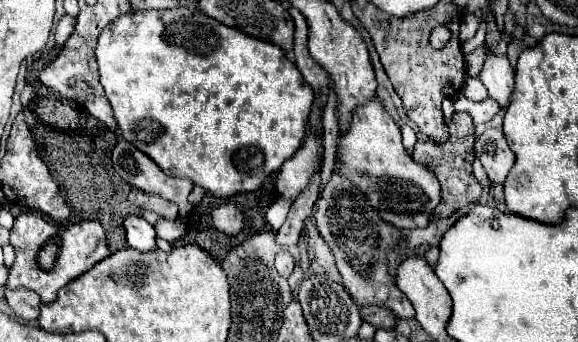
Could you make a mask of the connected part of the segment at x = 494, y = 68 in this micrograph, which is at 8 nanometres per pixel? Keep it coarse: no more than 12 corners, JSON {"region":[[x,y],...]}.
{"region":[[487,55],[479,79],[501,107],[509,105],[513,67]]}

